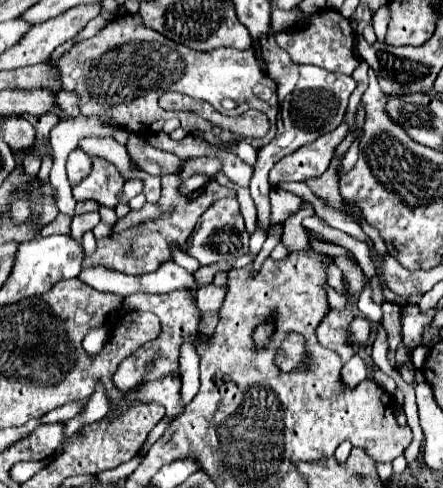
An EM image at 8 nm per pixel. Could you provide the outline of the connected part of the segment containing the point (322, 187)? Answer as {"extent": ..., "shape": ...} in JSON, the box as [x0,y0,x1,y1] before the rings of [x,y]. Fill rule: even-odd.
{"extent":[307,157,343,209],"shape":[[[335,157],[333,165],[323,173],[319,179],[311,179],[307,185],[329,205],[343,209],[341,205],[341,195],[339,195],[339,169],[341,169],[343,157]]]}

